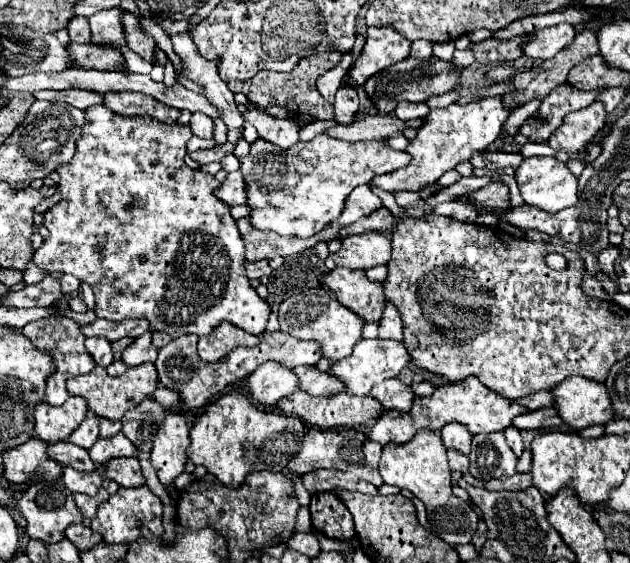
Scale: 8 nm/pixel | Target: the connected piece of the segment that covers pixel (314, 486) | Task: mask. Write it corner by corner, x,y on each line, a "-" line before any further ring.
316,470
316,472
308,472
302,476
304,488
308,490
308,494
316,494
322,490
332,490
332,488
344,488
350,492
362,492
362,494
378,494
378,488
364,482
364,480
354,480
344,472
336,472
336,470

